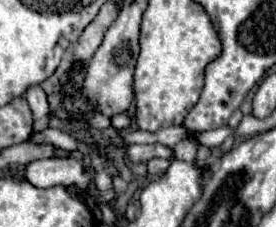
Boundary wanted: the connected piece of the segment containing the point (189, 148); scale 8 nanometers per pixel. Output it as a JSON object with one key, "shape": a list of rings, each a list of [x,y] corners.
{"shape":[[[183,139],[173,147],[173,157],[183,161],[193,161],[197,155],[197,141],[195,139]]]}

